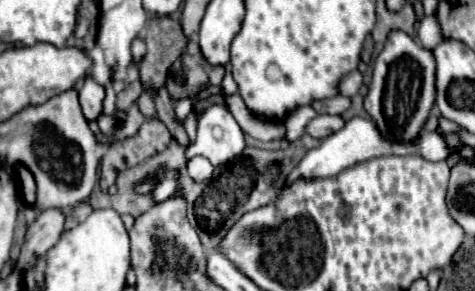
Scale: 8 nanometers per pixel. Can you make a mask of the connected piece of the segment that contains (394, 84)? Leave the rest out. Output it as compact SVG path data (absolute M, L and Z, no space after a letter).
M392 31L384 51L374 63L370 91L364 97L364 109L376 121L380 133L396 141L412 141L420 133L430 109L434 105L434 57L432 51L422 49L416 39L402 31Z

